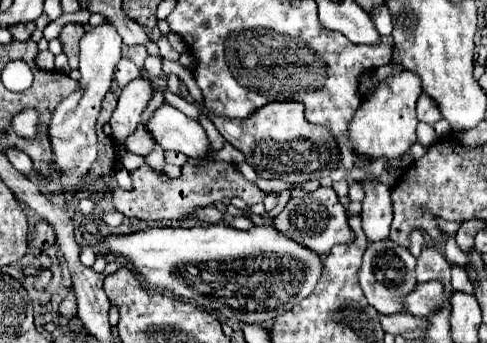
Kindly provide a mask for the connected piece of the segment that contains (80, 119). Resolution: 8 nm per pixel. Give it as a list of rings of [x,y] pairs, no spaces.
[[[105,21],[103,25],[87,31],[81,39],[81,57],[79,57],[79,87],[69,97],[65,97],[53,111],[49,121],[49,141],[53,147],[53,165],[45,171],[45,191],[49,195],[63,195],[63,193],[81,193],[85,191],[85,177],[89,175],[93,163],[97,161],[97,135],[95,125],[101,111],[101,101],[111,89],[113,71],[121,59],[121,45],[119,33],[115,27]]]

